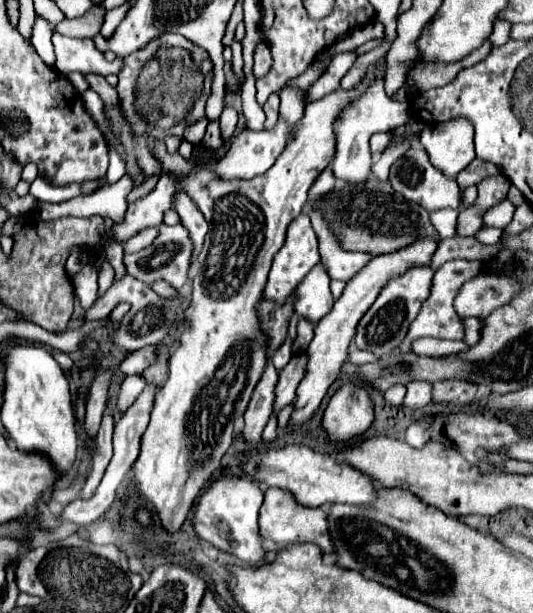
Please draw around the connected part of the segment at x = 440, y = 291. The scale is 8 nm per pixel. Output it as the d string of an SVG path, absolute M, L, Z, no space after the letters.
M449 260L445 264L441 264L435 272L435 282L431 288L431 298L423 304L423 310L419 312L419 316L415 318L415 322L409 326L409 332L405 336L405 340L401 342L399 350L403 354L411 352L411 342L415 338L443 338L443 340L463 340L465 338L465 326L463 320L457 316L453 300L459 294L459 288L473 280L475 276L479 276L483 272L483 262L481 260Z

